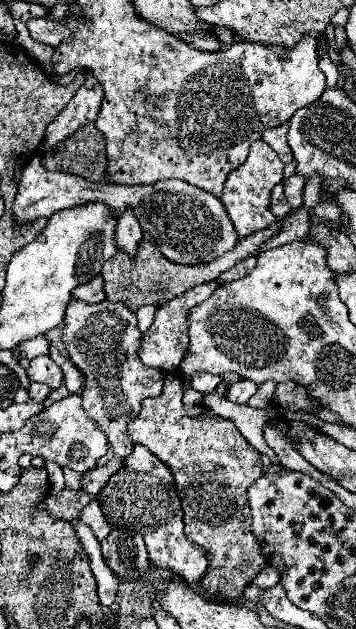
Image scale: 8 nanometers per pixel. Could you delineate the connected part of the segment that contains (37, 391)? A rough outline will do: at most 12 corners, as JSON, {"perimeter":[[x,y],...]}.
{"perimeter":[[33,382],[29,394],[35,402],[45,402],[53,388]]}

